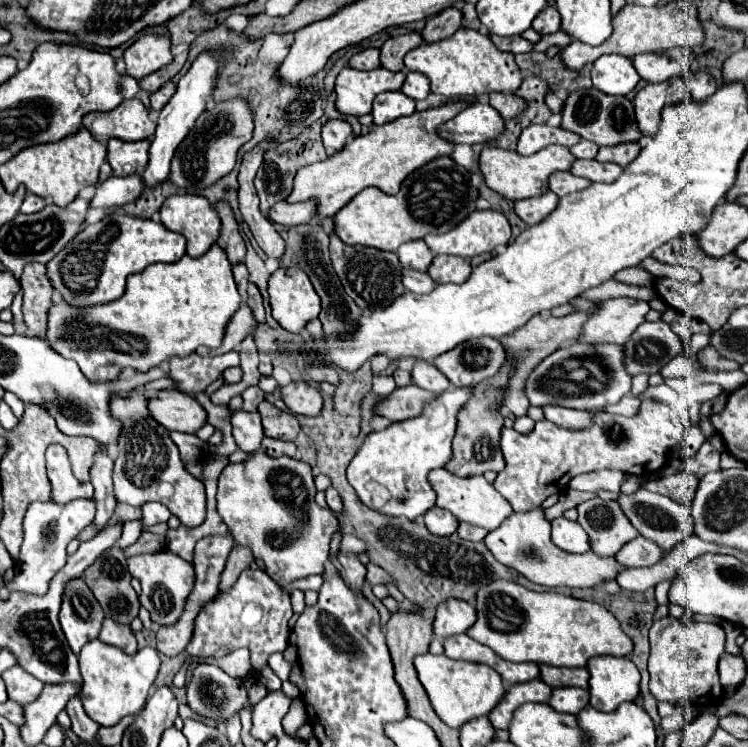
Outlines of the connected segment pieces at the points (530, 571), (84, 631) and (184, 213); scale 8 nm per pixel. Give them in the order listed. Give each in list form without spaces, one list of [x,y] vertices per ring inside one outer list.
[[[541,506],[533,508],[533,512],[513,512],[507,520],[501,522],[499,528],[485,536],[485,546],[501,564],[515,568],[531,582],[543,586],[589,588],[597,586],[603,580],[615,578],[617,572],[623,570],[623,566],[615,558],[603,558],[595,552],[571,554],[557,548],[551,542],[551,522],[545,518],[545,510]]]
[[[81,578],[71,580],[63,594],[59,622],[75,654],[79,654],[89,640],[99,636],[103,618],[105,616],[101,614],[101,606],[97,604],[89,586]]]
[[[199,194],[169,196],[161,206],[161,222],[187,238],[187,254],[205,254],[219,236],[221,218],[215,206]]]

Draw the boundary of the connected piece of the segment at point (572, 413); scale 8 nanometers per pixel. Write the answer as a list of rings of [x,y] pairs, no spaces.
[[[545,406],[543,412],[549,422],[561,428],[587,428],[593,422],[593,416],[597,414],[589,410],[573,410],[573,408],[563,408],[563,406]]]

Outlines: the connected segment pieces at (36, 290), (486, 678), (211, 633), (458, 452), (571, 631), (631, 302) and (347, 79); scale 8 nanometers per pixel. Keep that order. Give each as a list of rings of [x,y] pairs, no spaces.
[[[39,262],[27,264],[19,282],[23,288],[23,316],[27,324],[25,334],[35,338],[45,338],[47,312],[53,306],[51,300],[53,288],[45,276],[45,266]]]
[[[423,654],[415,658],[415,668],[437,716],[447,726],[457,728],[457,730],[473,718],[489,716],[493,706],[497,706],[507,692],[501,676],[497,676],[497,672],[493,672],[493,668],[485,664],[473,664],[473,662],[451,660],[447,656]]]
[[[245,570],[237,584],[225,592],[217,594],[215,600],[205,604],[195,620],[195,632],[187,644],[187,652],[193,658],[209,658],[219,650],[231,654],[235,648],[247,648],[251,652],[251,666],[255,672],[267,666],[267,660],[275,652],[287,648],[289,620],[293,616],[289,594],[271,580],[263,570]]]
[[[481,396],[473,398],[457,416],[459,426],[457,426],[457,434],[453,438],[453,458],[445,464],[445,468],[461,478],[477,476],[487,470],[499,472],[501,468],[505,468],[505,460],[499,450],[499,432],[503,426],[503,416],[489,414],[487,402],[489,402],[489,398],[481,398]]]
[[[495,580],[477,592],[477,622],[467,634],[489,646],[501,658],[511,662],[537,662],[551,666],[587,666],[589,658],[599,654],[609,656],[629,656],[633,652],[631,638],[621,630],[619,620],[601,604],[589,600],[577,600],[573,596],[565,596],[559,592],[533,592],[515,582]]]
[[[611,298],[601,302],[599,310],[585,322],[583,340],[591,344],[615,342],[625,344],[639,324],[645,322],[649,312],[645,300],[635,298]]]
[[[343,68],[335,82],[337,94],[337,110],[343,114],[369,114],[373,98],[379,92],[401,90],[405,80],[405,72],[389,72],[387,68],[377,70],[357,70]]]

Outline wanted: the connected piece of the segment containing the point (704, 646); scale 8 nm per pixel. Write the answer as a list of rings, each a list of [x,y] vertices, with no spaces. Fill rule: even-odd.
[[[665,616],[653,622],[649,630],[649,640],[649,690],[659,702],[667,700],[673,704],[715,704],[723,698],[717,662],[721,654],[725,654],[725,630],[719,624],[687,624],[675,616]],[[693,650],[699,654],[697,662],[689,662],[689,652]]]

